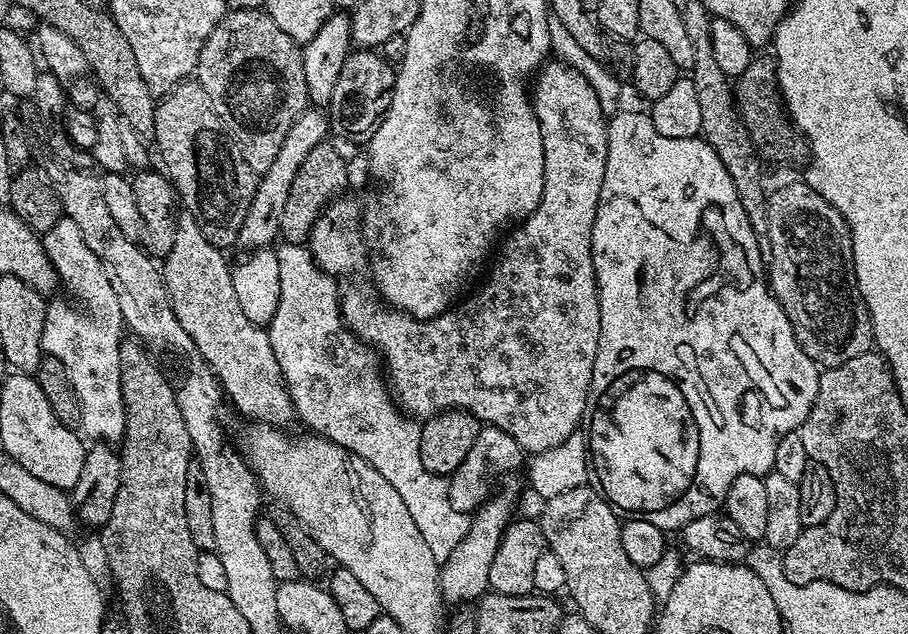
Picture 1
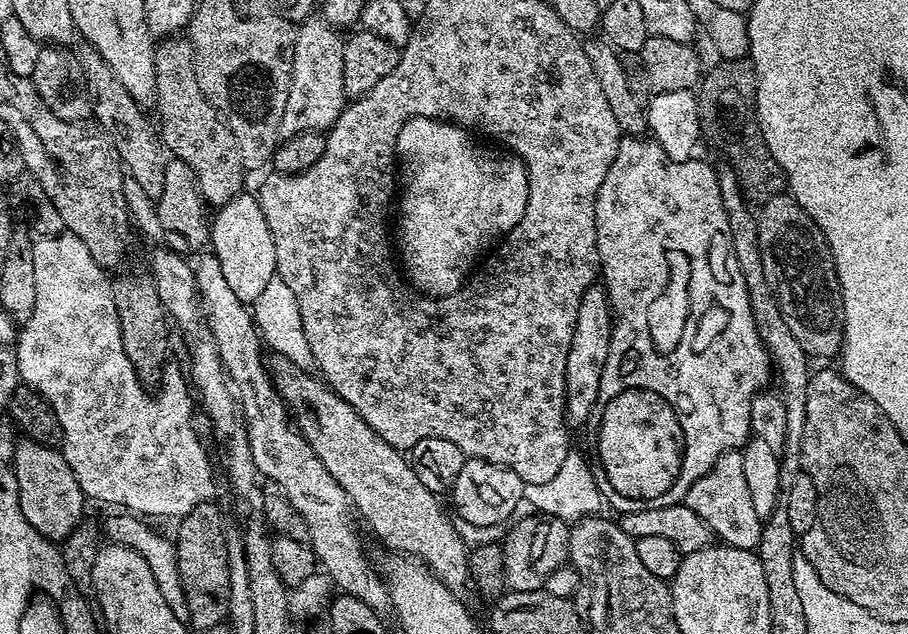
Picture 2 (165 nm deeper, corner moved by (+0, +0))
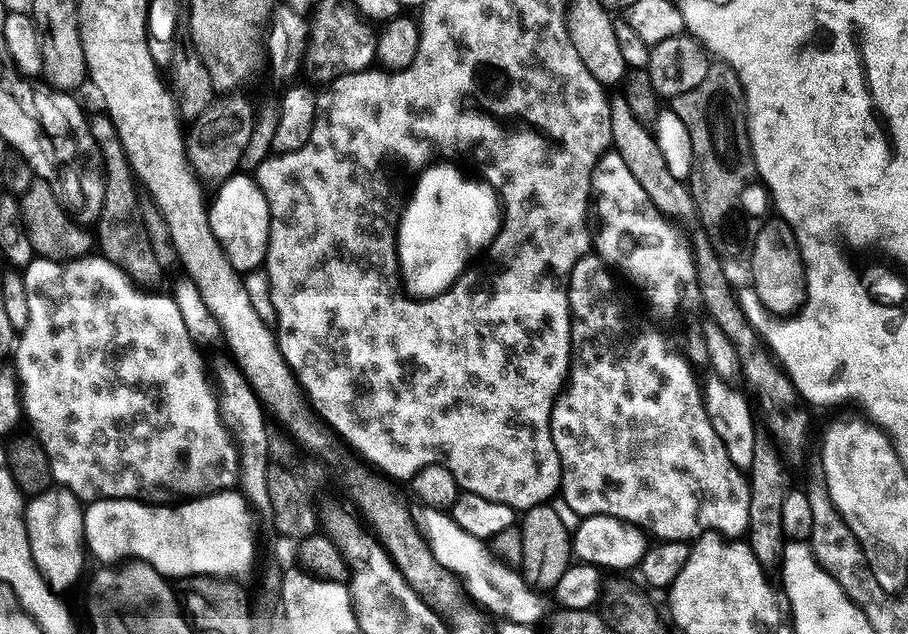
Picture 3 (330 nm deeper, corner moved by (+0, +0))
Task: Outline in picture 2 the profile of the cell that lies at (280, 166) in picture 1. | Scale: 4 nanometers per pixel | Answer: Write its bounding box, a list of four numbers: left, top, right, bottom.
[281,18,346,133]

